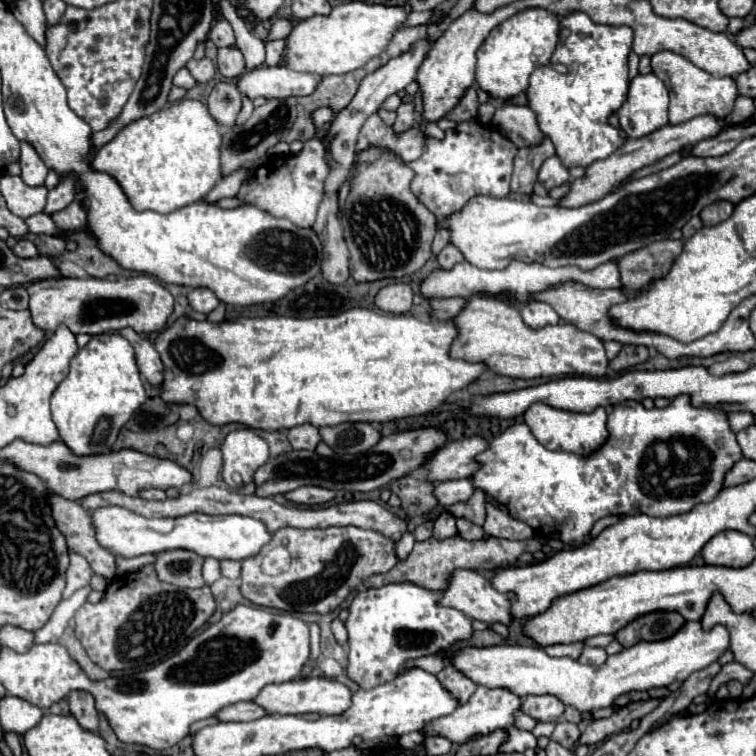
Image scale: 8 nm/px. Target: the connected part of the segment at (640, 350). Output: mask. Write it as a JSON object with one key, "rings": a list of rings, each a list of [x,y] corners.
{"rings":[[[623,345],[621,353],[609,361],[609,367],[613,371],[625,371],[633,365],[645,363],[647,361],[647,347],[643,345]]]}

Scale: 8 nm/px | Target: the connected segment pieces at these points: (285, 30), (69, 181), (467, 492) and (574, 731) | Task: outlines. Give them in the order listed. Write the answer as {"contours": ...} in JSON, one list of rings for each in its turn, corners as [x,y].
{"contours":[[[[277,19],[275,23],[273,23],[273,27],[271,27],[271,33],[269,33],[269,37],[265,39],[265,43],[269,43],[269,41],[273,41],[273,39],[285,39],[289,33],[291,33],[291,21],[289,19]]],[[[75,175],[61,177],[59,185],[53,191],[49,191],[49,195],[47,195],[45,213],[53,215],[53,213],[65,209],[73,199],[75,199]]],[[[457,479],[457,481],[443,481],[435,485],[435,497],[441,505],[453,505],[453,499],[469,499],[473,495],[471,479]]],[[[559,721],[557,727],[555,727],[555,731],[553,731],[553,735],[551,735],[551,741],[563,745],[565,749],[571,749],[577,743],[579,737],[581,737],[579,725],[569,723],[569,721]]]]}

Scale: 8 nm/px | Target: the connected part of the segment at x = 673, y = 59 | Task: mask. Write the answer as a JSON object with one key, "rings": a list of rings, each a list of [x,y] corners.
{"rings":[[[661,51],[655,53],[651,57],[651,67],[653,73],[667,85],[669,95],[671,95],[671,103],[669,103],[669,123],[671,125],[679,125],[685,123],[697,115],[713,115],[713,117],[727,117],[733,111],[735,99],[737,99],[737,85],[733,77],[723,77],[723,79],[715,79],[709,73],[701,71],[699,67],[695,67],[689,59],[671,53],[671,51]]]}

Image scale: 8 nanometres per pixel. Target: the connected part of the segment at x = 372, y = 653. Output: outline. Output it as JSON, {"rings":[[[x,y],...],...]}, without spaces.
{"rings":[[[397,583],[397,585],[385,585],[377,589],[365,589],[359,591],[349,605],[349,617],[345,621],[347,633],[349,633],[349,654],[347,674],[355,683],[359,683],[361,689],[371,689],[381,683],[393,681],[397,677],[397,671],[403,661],[417,659],[425,655],[439,653],[441,649],[447,649],[459,639],[471,637],[471,619],[467,619],[461,611],[441,607],[437,605],[437,599],[441,597],[441,591],[427,591],[413,583]]]}

